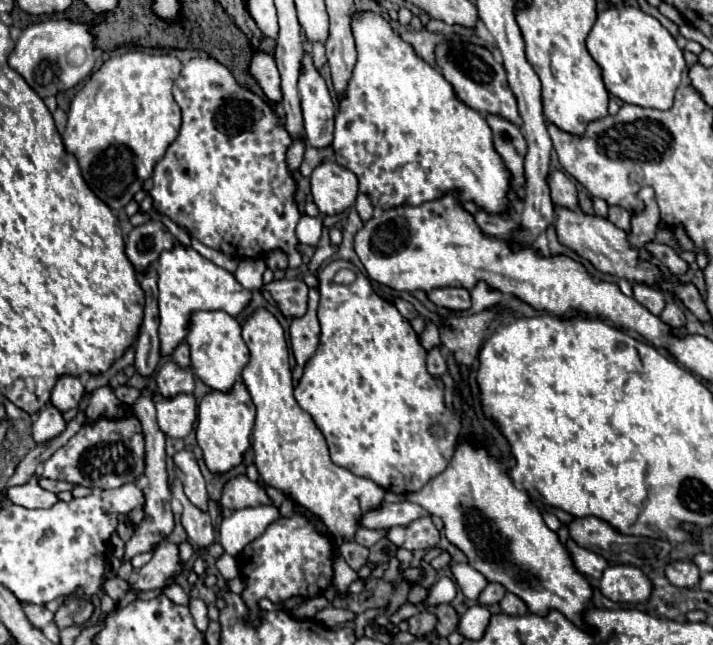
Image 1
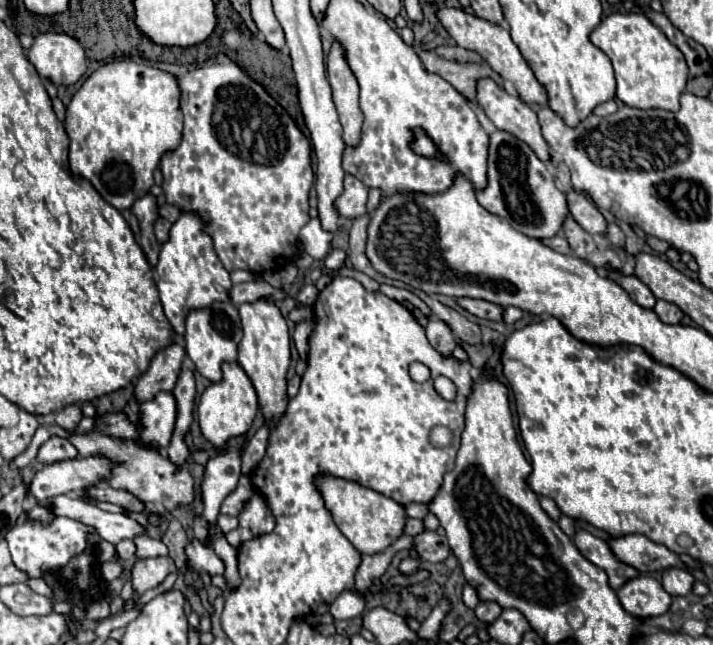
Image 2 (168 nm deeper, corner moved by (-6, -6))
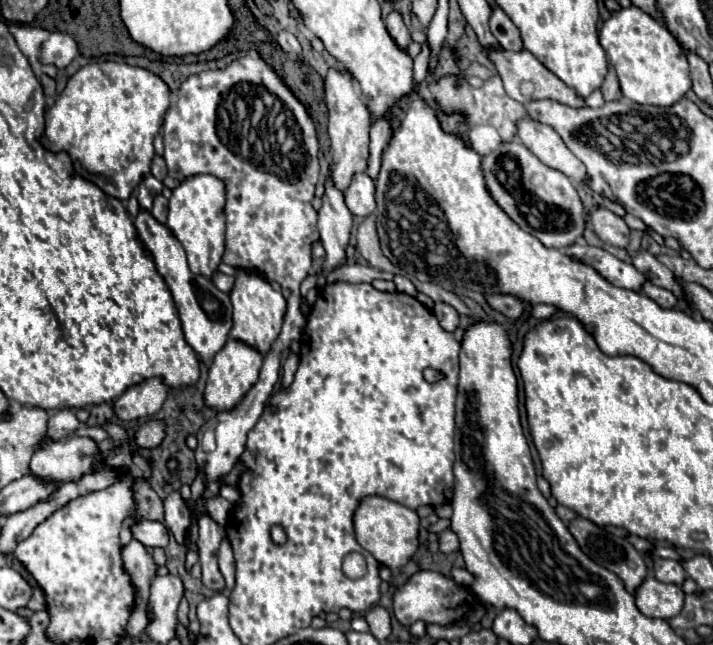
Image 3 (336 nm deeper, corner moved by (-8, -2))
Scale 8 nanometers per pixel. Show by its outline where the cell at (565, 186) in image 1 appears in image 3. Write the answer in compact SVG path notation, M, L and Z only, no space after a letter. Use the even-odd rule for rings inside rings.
M596 208L590 214L590 222L594 226L596 236L610 246L618 246L618 248L626 248L628 246L628 238L630 238L630 228L626 226L626 222L616 216L614 212L606 210L606 208Z

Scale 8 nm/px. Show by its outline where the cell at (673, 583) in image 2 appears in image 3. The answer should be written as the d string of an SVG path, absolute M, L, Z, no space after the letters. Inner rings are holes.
M656 558L654 560L654 576L660 582L666 584L676 584L680 586L686 578L686 572L682 568L682 564L678 560L664 560L664 558Z

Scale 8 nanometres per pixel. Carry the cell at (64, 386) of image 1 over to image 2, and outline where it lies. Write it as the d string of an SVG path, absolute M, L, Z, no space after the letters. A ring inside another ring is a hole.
M70 404L70 406L62 408L62 410L56 414L56 424L62 426L64 430L76 430L80 418L82 418L80 406L78 406L78 404Z

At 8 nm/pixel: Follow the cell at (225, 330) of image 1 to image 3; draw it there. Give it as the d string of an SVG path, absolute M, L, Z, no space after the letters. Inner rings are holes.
M140 208L138 216L134 220L134 226L136 226L136 234L138 234L142 248L154 260L158 274L164 278L164 282L174 298L186 342L196 350L196 354L204 362L212 360L214 354L226 344L228 332L232 328L232 304L230 304L228 294L220 292L210 278L190 272L184 250L180 248L180 242L176 240L176 236L170 232L170 228L166 224L158 222L148 210Z

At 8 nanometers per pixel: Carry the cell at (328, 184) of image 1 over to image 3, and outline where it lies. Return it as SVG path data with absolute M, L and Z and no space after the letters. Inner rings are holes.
M356 174L350 188L344 194L346 206L354 216L370 216L376 210L374 202L374 182L368 174Z

